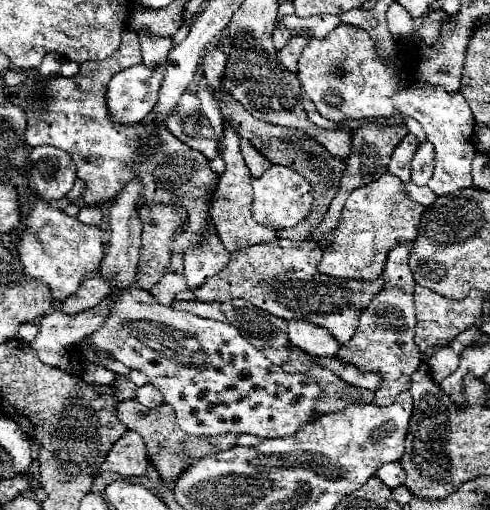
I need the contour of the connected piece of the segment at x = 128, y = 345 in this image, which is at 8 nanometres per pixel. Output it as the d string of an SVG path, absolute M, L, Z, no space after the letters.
M135 177L115 197L107 211L111 239L99 273L105 277L115 275L117 287L113 293L119 295L119 301L113 305L105 325L91 333L91 341L107 349L127 367L143 371L175 409L177 423L185 433L251 433L263 439L295 433L313 415L313 405L321 395L317 383L307 375L285 373L279 365L273 365L265 353L241 337L233 325L177 311L157 303L149 291L131 287L141 247L143 225L137 205L141 197L143 181Z

